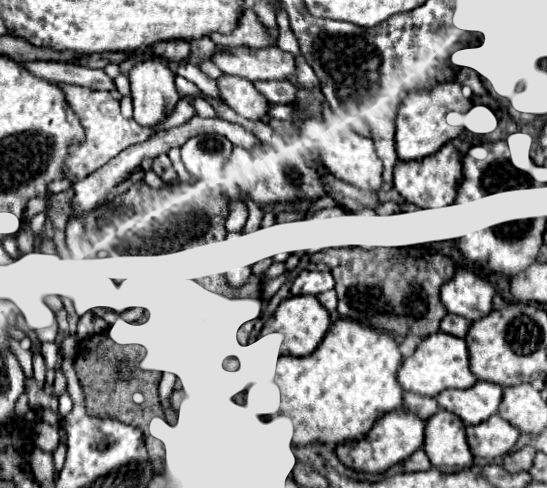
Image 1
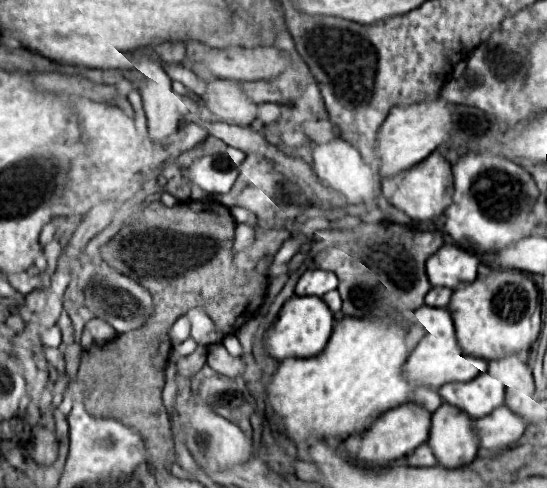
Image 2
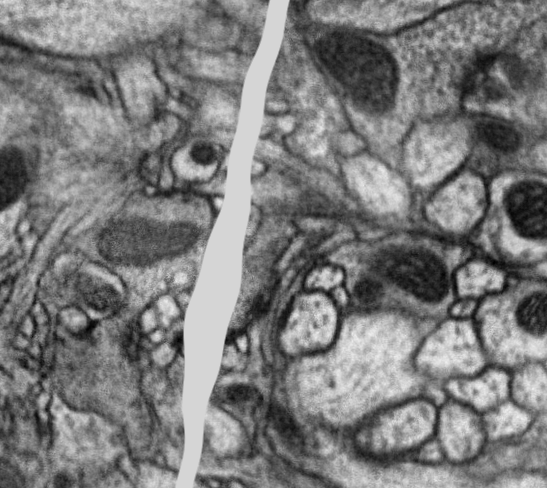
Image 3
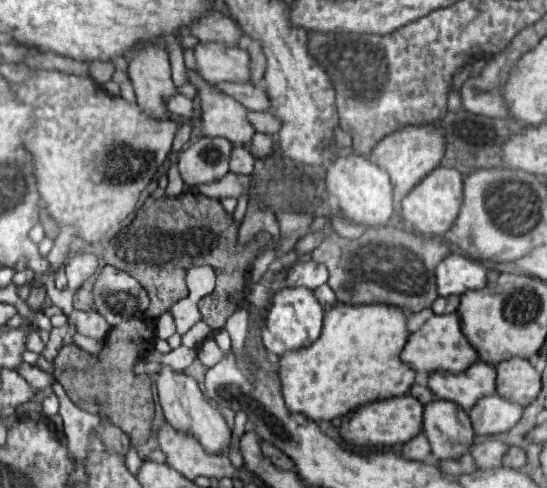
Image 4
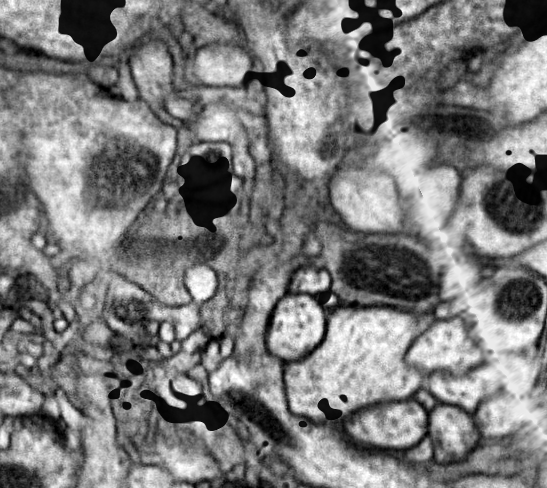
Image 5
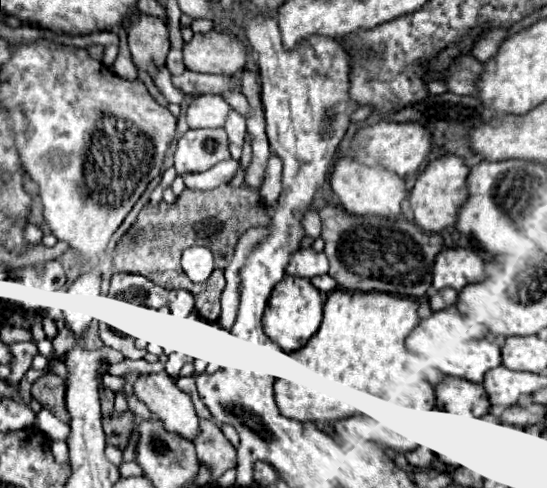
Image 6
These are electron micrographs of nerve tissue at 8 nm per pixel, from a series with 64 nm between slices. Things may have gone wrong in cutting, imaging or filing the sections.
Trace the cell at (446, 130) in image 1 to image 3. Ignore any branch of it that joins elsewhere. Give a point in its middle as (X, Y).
(434, 151)

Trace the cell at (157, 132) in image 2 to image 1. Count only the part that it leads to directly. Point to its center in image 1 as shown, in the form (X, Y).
(154, 98)

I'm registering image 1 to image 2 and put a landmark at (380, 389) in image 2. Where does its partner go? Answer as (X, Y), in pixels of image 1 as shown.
(377, 393)

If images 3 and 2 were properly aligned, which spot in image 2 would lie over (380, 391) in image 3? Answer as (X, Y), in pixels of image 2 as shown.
(373, 396)

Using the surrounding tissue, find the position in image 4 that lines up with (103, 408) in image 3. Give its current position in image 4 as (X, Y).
(113, 410)

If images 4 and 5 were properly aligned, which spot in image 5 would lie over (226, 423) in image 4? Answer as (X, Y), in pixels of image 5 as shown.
(229, 428)

